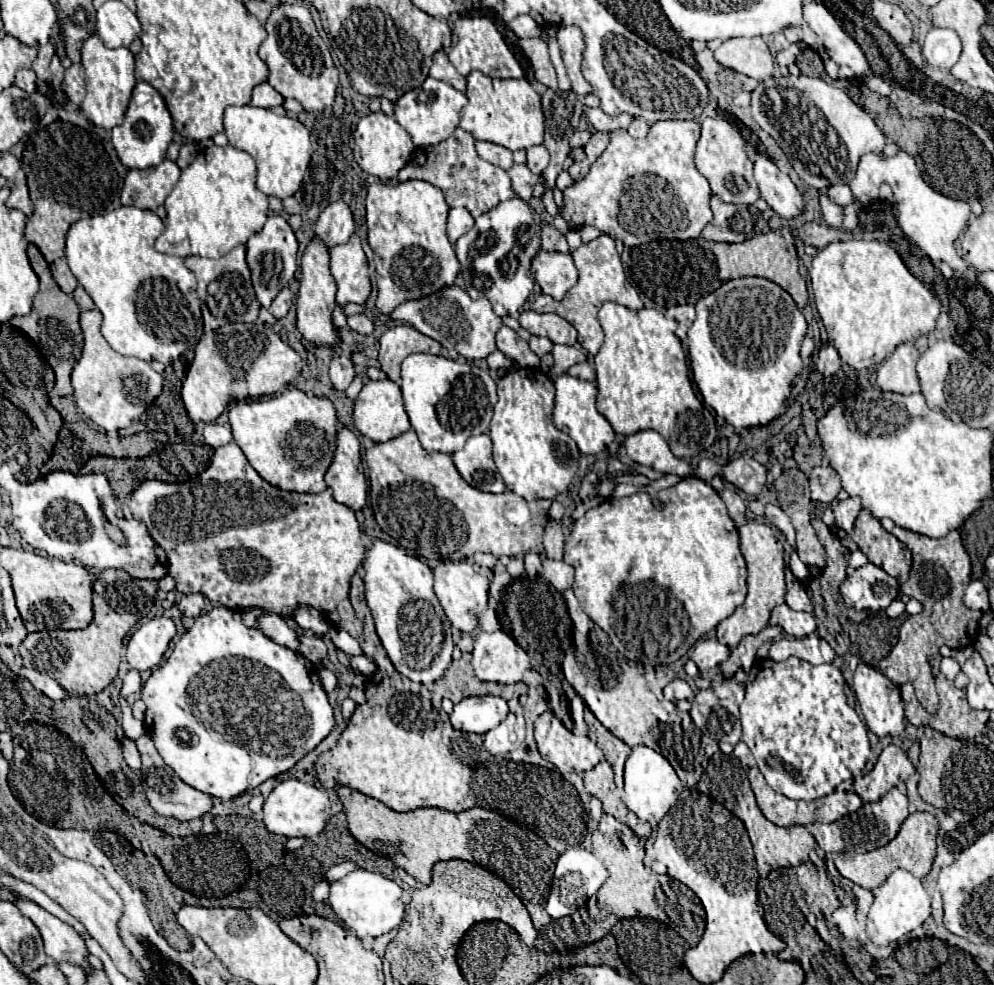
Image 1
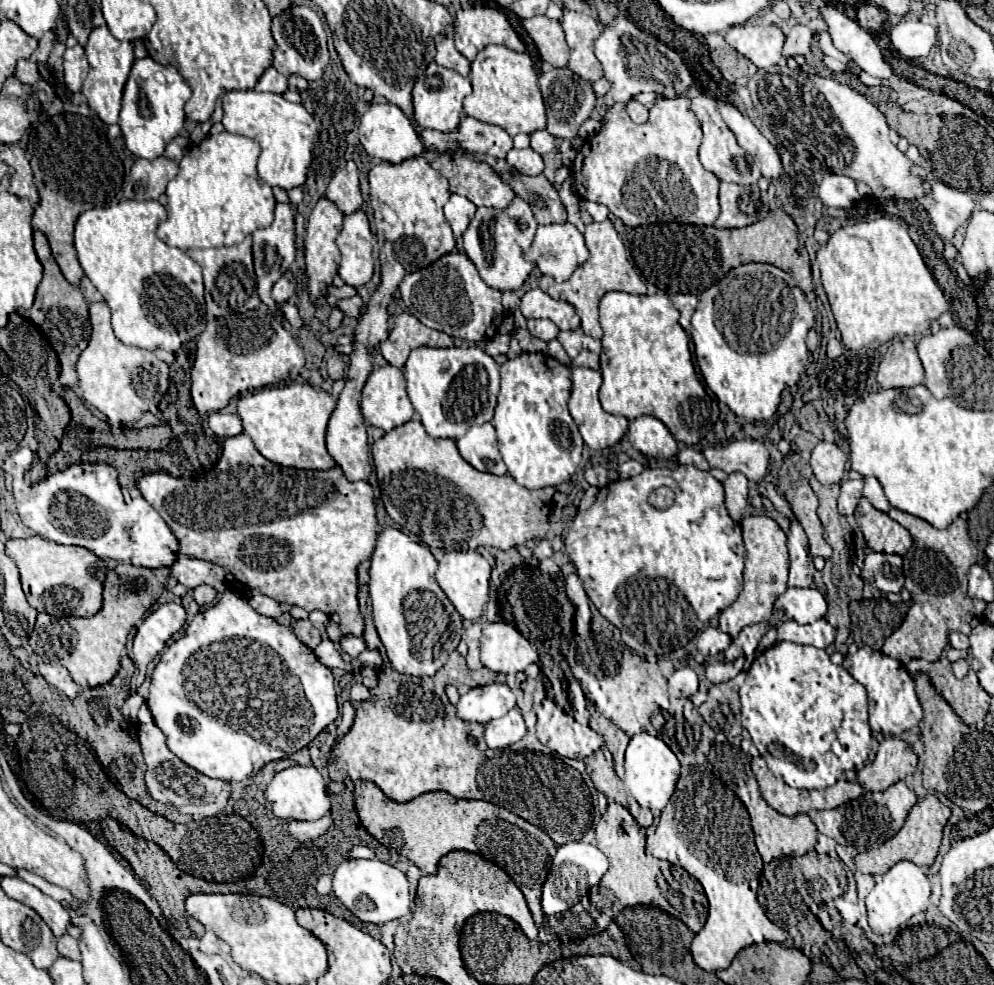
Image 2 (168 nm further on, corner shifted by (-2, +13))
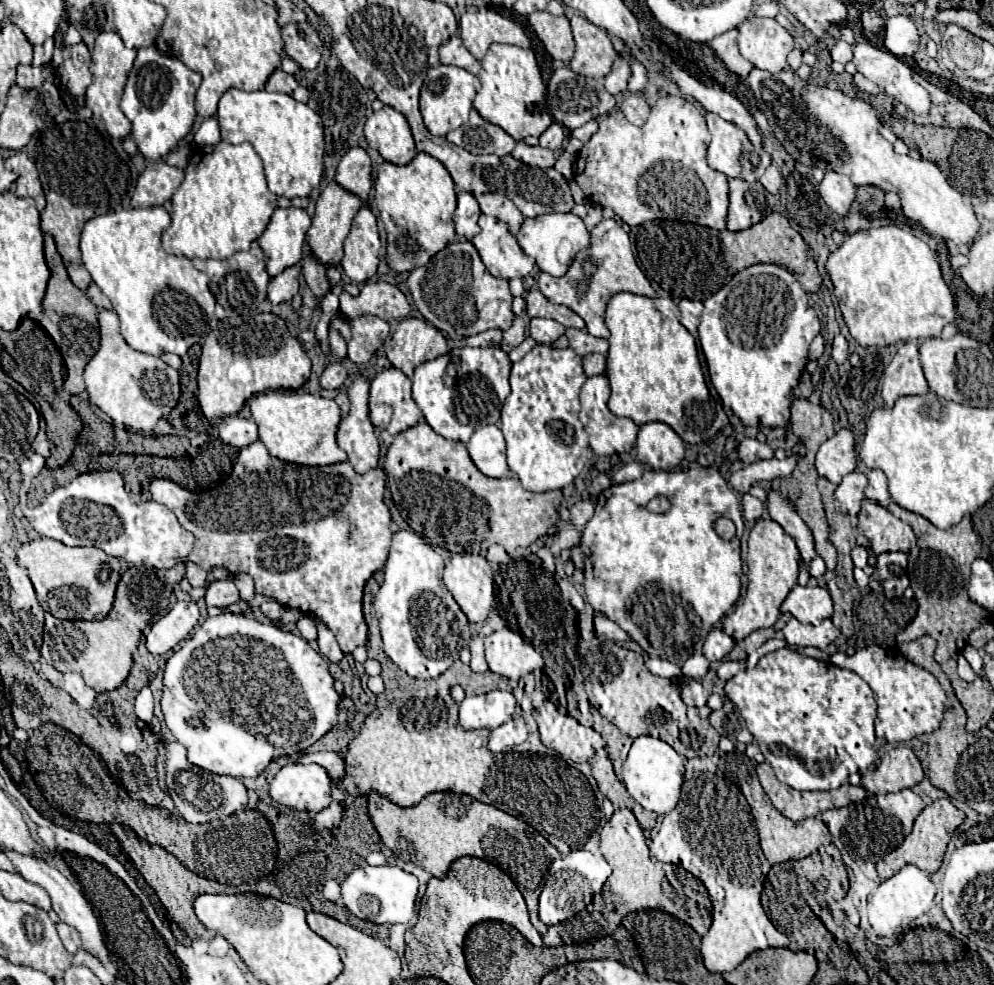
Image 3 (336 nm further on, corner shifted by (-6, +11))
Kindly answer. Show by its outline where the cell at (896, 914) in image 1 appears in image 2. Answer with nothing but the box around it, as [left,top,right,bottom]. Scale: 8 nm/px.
[866,861,930,935]

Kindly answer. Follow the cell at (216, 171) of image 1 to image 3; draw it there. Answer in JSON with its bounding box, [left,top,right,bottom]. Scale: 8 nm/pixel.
[162,141,276,259]

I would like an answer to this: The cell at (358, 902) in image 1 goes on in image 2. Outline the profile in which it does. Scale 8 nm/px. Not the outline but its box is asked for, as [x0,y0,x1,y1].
[334,859,410,923]

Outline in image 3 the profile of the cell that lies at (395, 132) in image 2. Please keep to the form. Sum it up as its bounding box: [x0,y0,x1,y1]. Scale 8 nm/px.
[364,107,416,165]

